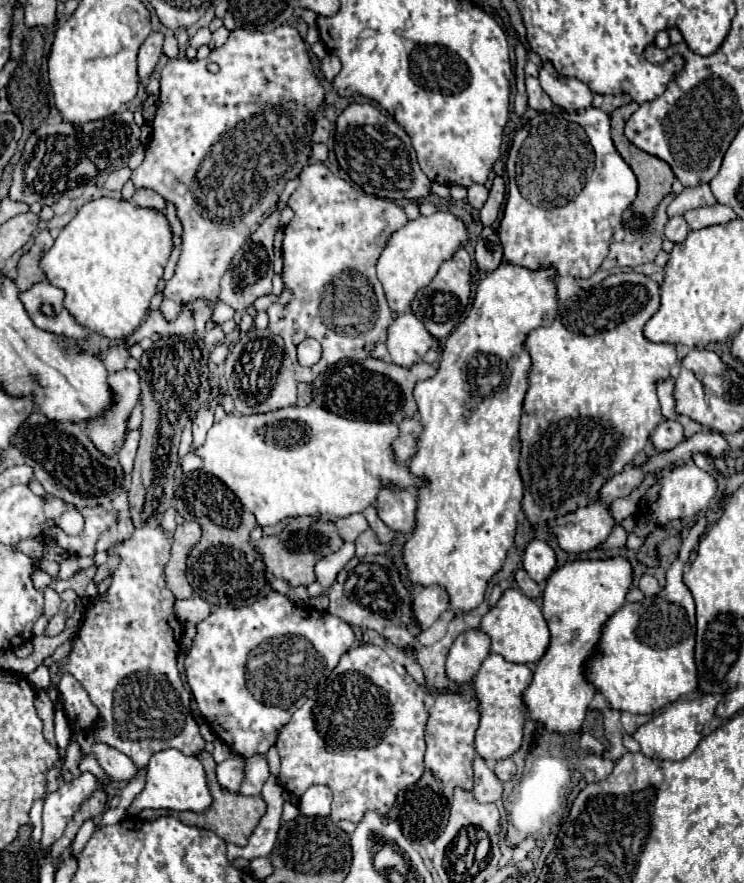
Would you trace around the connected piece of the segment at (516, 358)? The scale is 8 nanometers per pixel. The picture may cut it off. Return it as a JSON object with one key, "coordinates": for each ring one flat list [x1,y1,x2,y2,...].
{"coordinates":[[503,262,487,274,475,292,467,318,451,332,445,342,439,370,433,378,419,382,413,390,419,406,423,436,419,452,409,468,417,476,427,476,427,486,419,488,417,528,403,548,403,560,411,582,431,586,443,584,451,598,451,608,467,612,483,602,489,580,501,568,507,550,513,546,517,514,523,500,519,476,519,424,527,394,531,356,525,350,527,334,541,326,551,326,559,310,555,268,549,264,531,270]]}

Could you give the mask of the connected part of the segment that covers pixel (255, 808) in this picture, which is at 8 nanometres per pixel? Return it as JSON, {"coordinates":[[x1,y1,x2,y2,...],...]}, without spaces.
{"coordinates":[[201,752,199,754,199,760,203,762,205,766,205,772,207,772,207,784,211,788,211,794,213,794,213,806,203,812,203,814,197,814,197,812,171,812,171,810,143,810,141,812,141,818,143,820,157,820,159,816,175,816,177,820,183,820,183,824,191,824,191,826,197,826,197,828,207,828,211,832,215,832,221,840,225,842,233,842,235,846,247,846,247,840,249,836,253,834,255,826,259,824,261,816,265,814,267,806,263,802,261,796,243,796,243,794,231,794,227,790,223,790,219,784,217,784,217,778,215,778,215,760,209,752]]}

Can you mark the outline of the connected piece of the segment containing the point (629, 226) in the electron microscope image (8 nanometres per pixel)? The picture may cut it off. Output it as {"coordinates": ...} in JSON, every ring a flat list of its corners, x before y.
{"coordinates":[[629,102,629,104,617,108,617,110,611,114,611,134,613,134,615,148,617,148,617,152,623,156,623,160,627,160,627,164,631,166,631,170,635,172,635,176,637,176,637,180,639,180,639,194,637,194,635,202,633,202,633,204,627,208,627,212,623,214,623,228,625,228,625,232,631,234,631,236,639,236,639,234,645,232,647,224,653,220,653,214,655,214,657,206,659,206,661,200,671,192,671,184,673,184,673,180,675,180,675,174,673,174,671,166,669,166,667,162,663,162,663,160,659,160,657,156,651,156,651,154,639,150,637,146,633,146,633,144,627,140,623,128,625,128,627,118,629,118,637,108,639,108,637,102]]}

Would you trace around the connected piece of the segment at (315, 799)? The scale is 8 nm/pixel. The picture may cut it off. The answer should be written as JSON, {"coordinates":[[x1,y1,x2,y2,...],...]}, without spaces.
{"coordinates":[[311,786,303,796,299,810,305,816,329,816,331,812,331,790,327,786]]}

